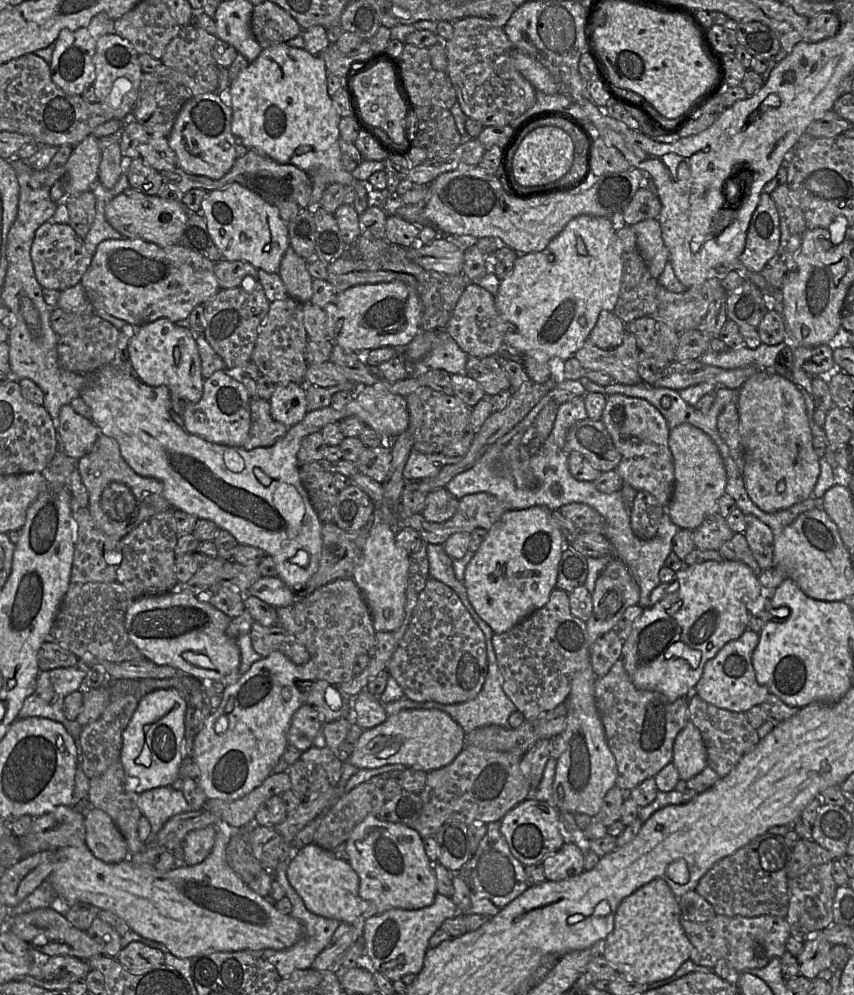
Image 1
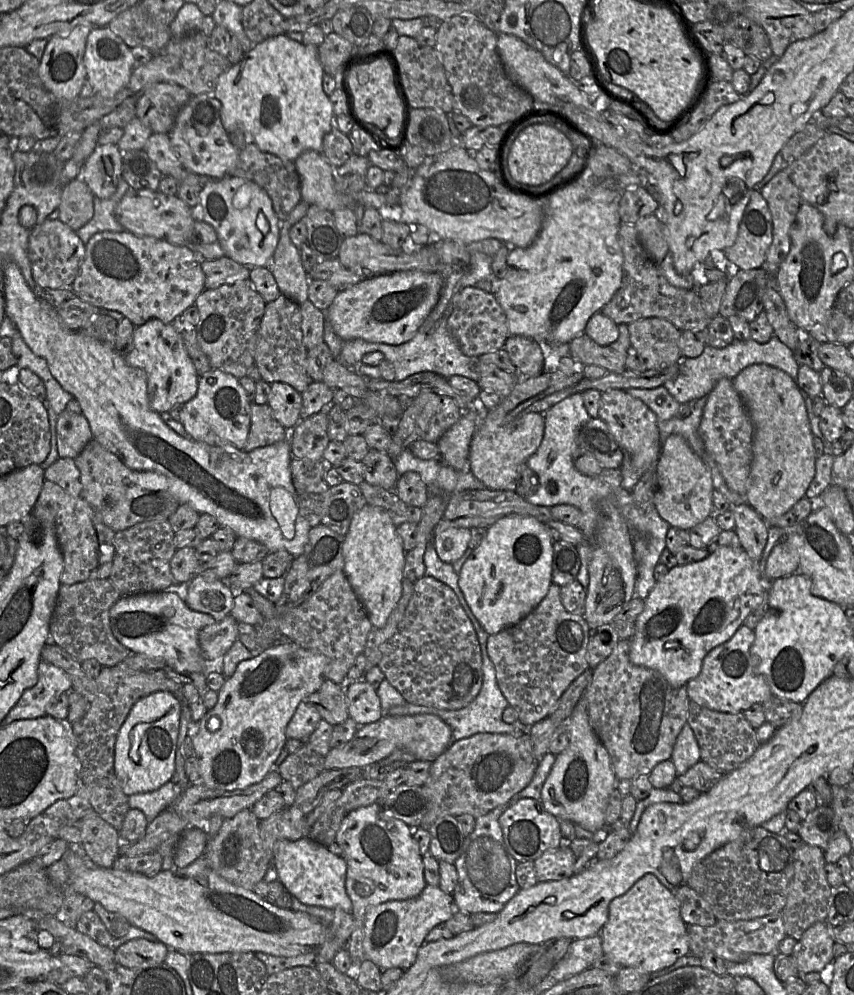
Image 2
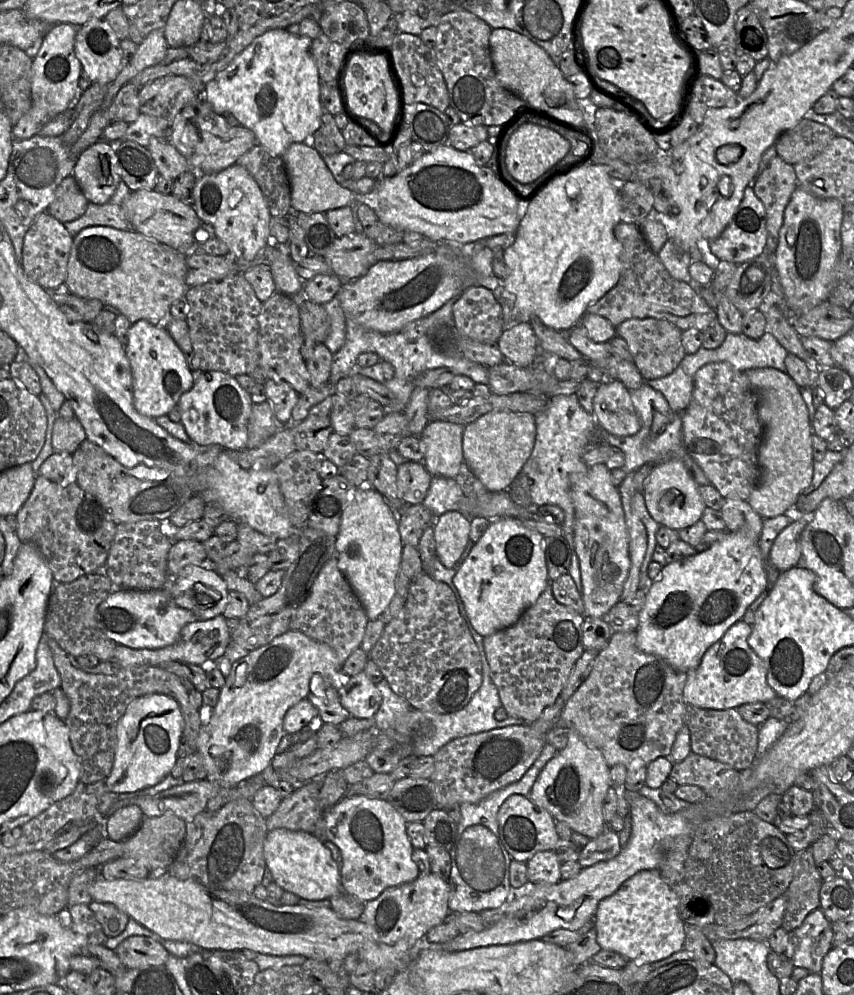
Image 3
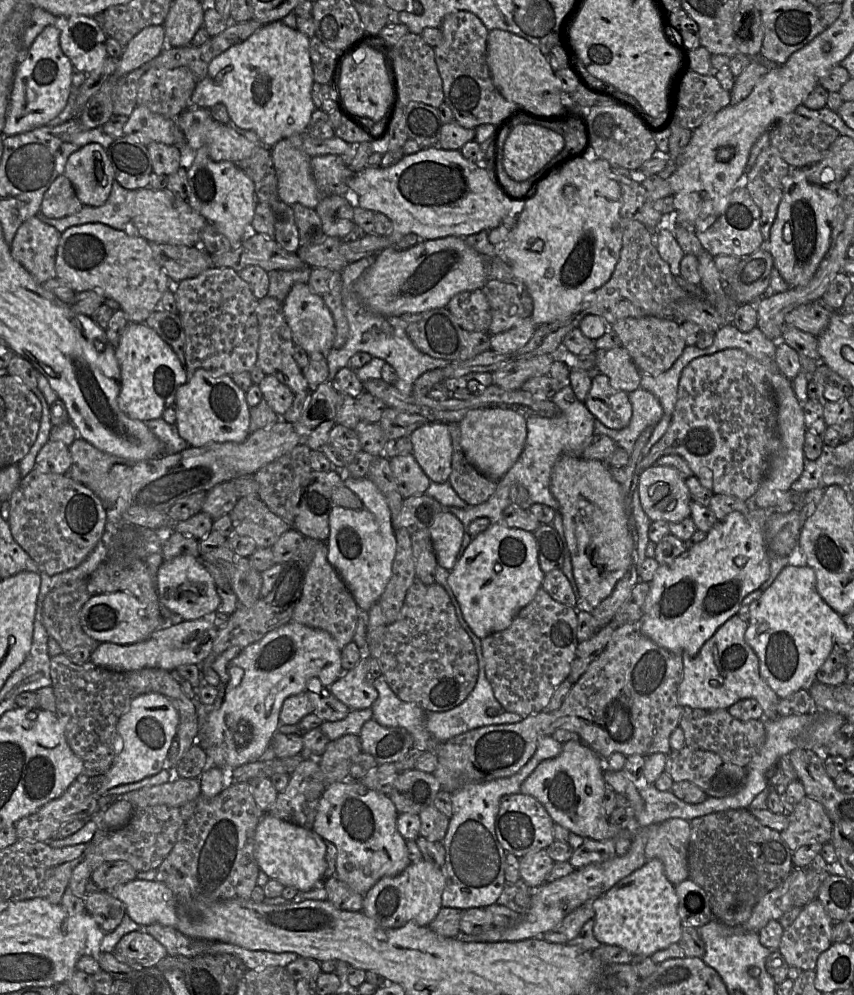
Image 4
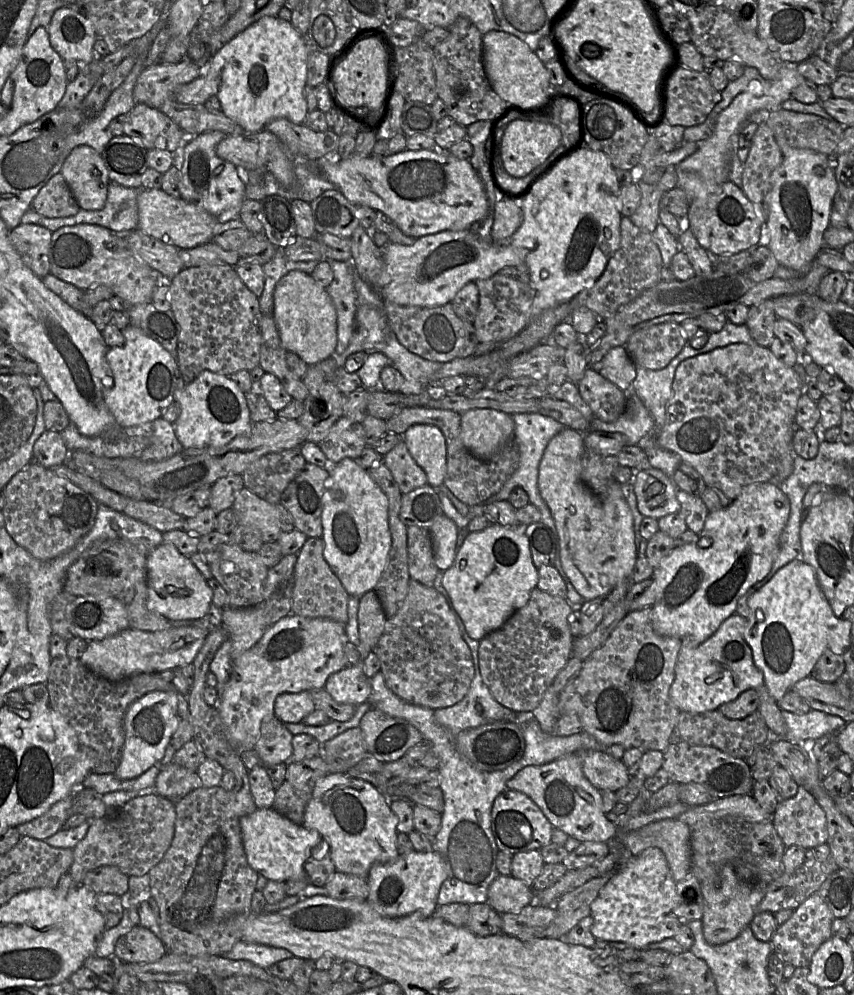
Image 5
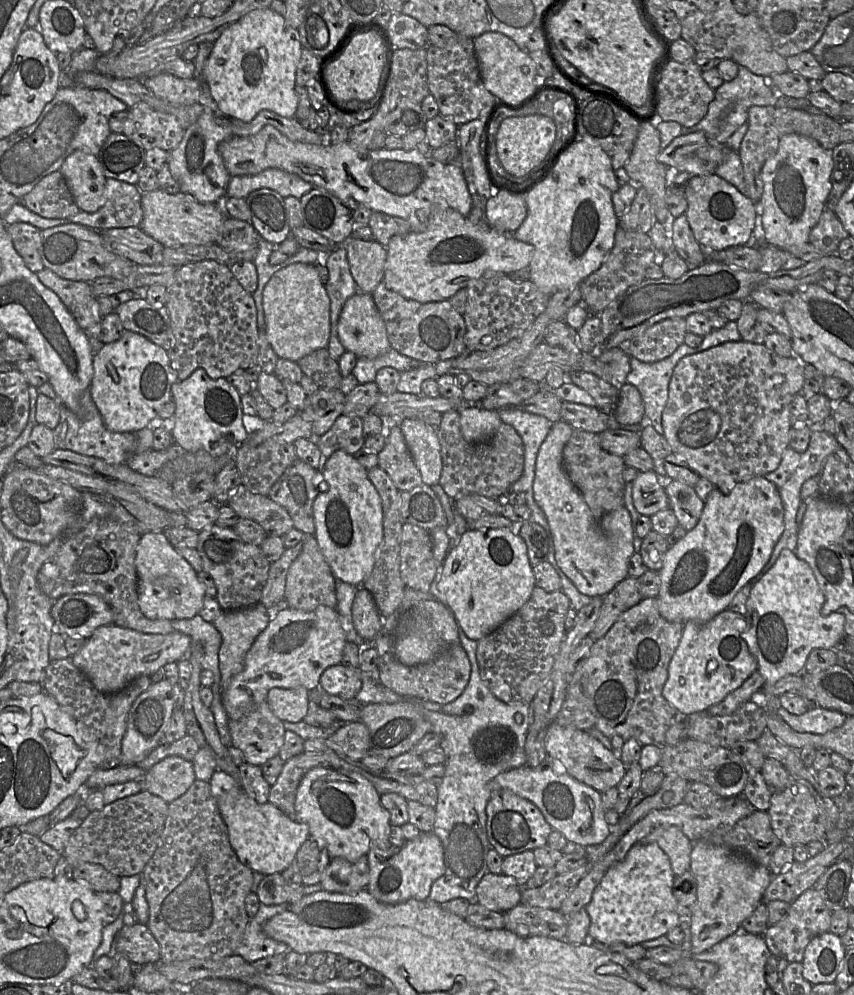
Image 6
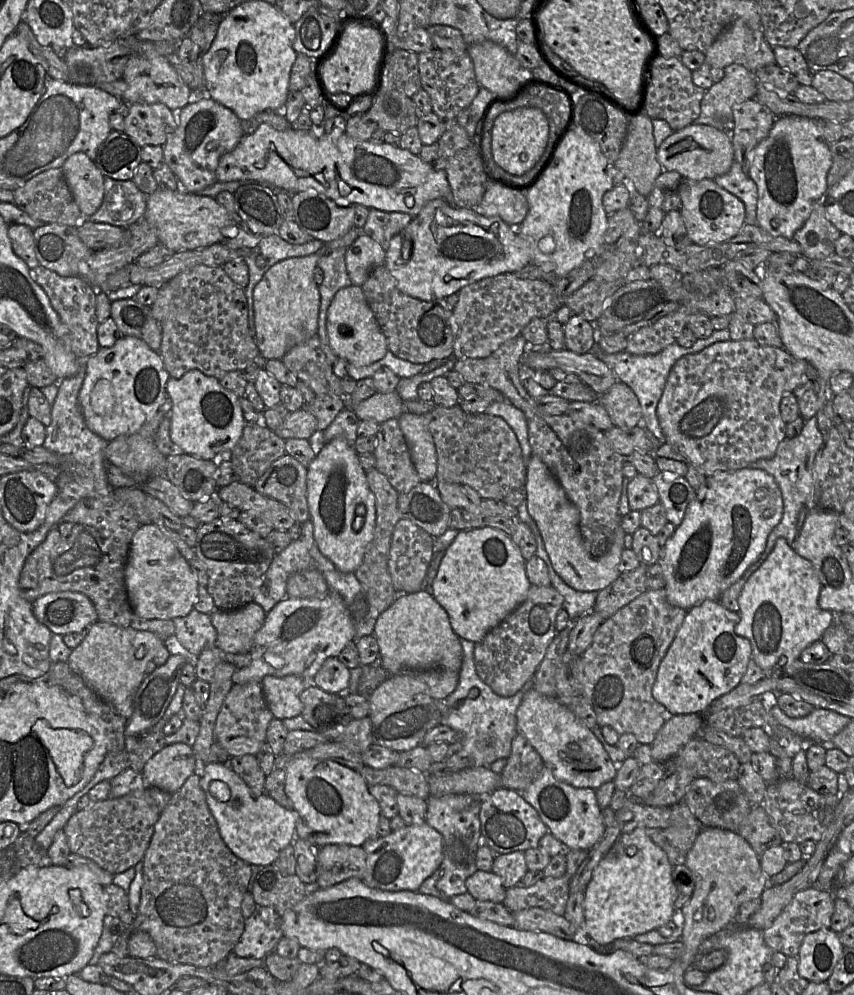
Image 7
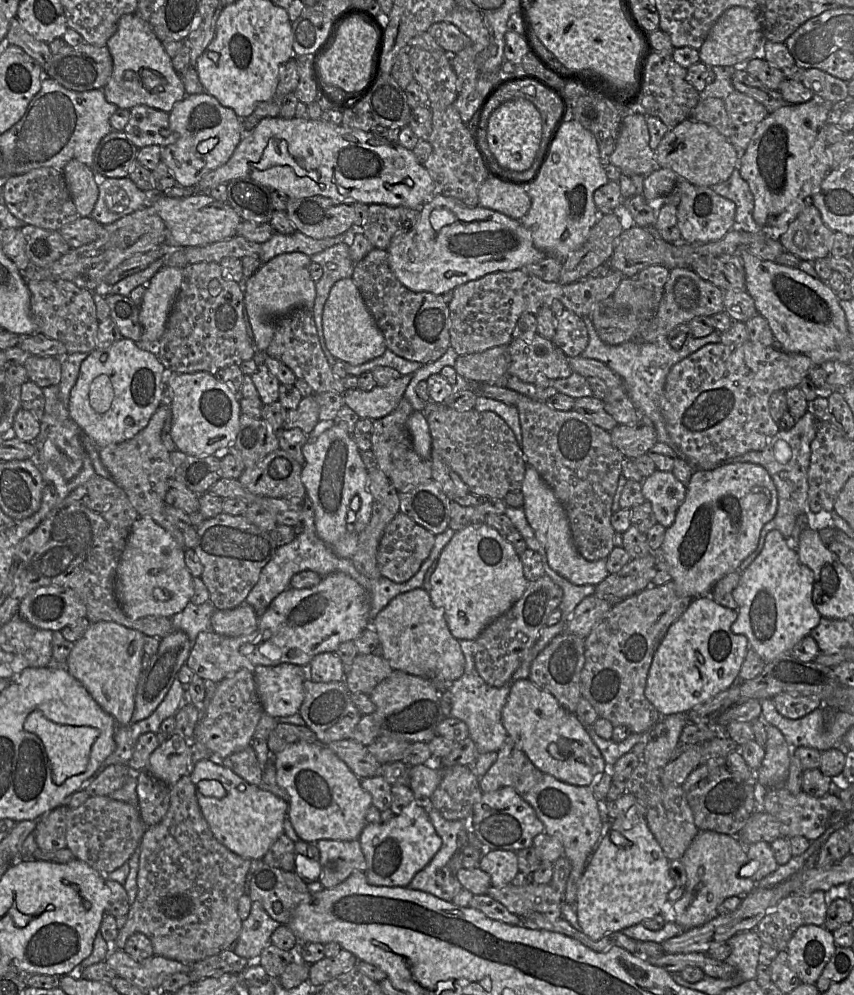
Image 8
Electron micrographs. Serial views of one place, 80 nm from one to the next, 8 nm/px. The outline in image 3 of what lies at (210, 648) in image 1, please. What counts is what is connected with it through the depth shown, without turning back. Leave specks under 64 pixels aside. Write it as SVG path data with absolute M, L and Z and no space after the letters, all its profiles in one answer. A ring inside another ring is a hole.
M165 589L116 590L97 609L100 630L117 645L134 649L158 649L174 644L182 628L198 620L196 615L175 604Z

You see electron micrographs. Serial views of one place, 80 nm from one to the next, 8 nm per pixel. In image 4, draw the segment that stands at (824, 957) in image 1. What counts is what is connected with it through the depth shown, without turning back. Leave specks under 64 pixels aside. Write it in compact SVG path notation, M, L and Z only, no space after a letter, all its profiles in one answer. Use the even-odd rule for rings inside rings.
M813 899L796 920L784 929L779 951L789 966L815 970L819 956L832 944L833 919L822 903Z

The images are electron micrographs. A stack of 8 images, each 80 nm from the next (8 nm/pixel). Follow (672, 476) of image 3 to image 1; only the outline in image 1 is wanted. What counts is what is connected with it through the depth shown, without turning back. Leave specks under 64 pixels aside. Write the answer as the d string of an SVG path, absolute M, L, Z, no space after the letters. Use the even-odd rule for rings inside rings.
M689 423L671 429L669 448L674 462L674 485L665 512L681 529L694 530L709 516L719 513L718 500L727 484L724 459L711 437Z

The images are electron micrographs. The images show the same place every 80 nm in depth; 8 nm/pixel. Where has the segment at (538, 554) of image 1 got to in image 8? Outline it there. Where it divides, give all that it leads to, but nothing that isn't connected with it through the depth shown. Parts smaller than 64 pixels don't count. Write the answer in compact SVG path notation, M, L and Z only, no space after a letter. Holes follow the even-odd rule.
M480 524L456 531L443 548L430 578L429 595L433 605L444 612L448 628L456 639L476 640L490 623L506 613L522 597L528 582L513 546L492 527Z

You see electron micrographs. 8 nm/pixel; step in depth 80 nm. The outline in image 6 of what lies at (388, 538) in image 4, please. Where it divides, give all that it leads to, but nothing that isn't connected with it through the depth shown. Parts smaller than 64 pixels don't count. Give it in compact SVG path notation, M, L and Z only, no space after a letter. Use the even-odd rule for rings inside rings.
M337 450L328 457L319 473L319 493L313 502L315 537L335 578L357 587L362 586L374 567L376 553L383 540L383 511L380 495L368 478L367 469L353 455L343 450Z

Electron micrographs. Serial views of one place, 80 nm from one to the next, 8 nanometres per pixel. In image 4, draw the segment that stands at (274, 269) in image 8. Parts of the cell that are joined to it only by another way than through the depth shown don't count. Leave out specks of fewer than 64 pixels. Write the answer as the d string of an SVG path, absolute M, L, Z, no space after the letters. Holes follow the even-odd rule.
M296 283L282 303L294 344L301 346L309 355L315 352L327 354L333 348L336 329L332 313L323 297L314 293L308 284Z

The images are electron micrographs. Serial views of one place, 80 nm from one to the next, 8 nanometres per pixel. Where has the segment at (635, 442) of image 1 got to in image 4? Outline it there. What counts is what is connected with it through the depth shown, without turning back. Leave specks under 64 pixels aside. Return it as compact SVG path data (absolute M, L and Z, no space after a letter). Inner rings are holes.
M604 374L592 379L591 389L584 403L595 418L611 429L625 428L632 417L628 393L614 388Z

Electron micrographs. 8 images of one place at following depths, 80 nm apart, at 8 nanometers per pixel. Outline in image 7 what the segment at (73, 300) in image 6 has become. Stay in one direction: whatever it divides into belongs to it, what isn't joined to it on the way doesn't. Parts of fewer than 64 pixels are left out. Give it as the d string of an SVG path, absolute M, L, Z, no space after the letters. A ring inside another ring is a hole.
M41 265L31 269L32 278L46 292L70 337L70 347L78 358L88 358L100 348L97 339L96 289L77 276L64 277Z

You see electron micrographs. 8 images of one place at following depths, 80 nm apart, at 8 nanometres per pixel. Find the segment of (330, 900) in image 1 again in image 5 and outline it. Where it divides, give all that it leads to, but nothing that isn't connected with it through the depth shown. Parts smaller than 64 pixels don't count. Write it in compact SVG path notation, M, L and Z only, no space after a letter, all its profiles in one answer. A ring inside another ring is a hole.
M257 808L240 819L241 837L249 865L268 880L283 881L306 879L304 865L311 857L321 835L304 825L297 825L274 808Z

